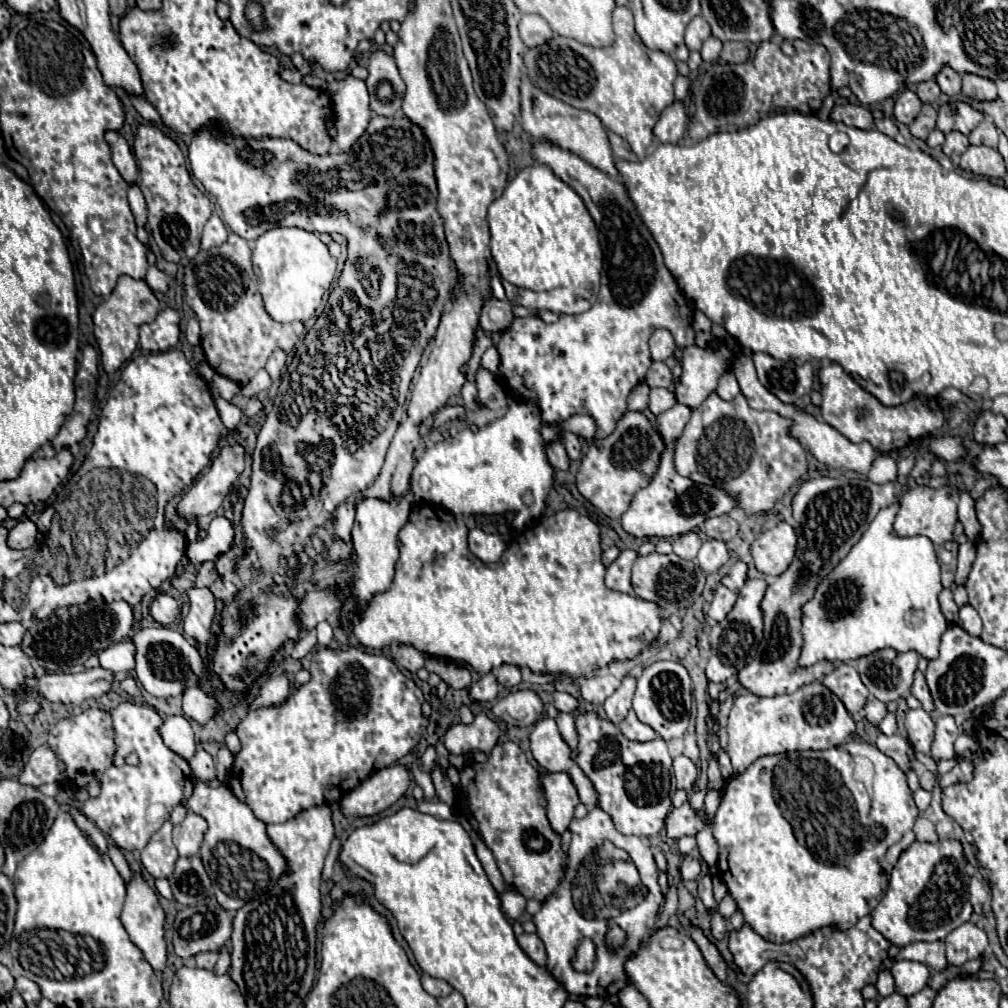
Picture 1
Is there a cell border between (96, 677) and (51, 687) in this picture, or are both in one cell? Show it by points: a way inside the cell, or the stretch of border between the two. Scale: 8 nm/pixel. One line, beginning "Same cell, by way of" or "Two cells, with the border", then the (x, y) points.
Same cell, by way of (73, 685)

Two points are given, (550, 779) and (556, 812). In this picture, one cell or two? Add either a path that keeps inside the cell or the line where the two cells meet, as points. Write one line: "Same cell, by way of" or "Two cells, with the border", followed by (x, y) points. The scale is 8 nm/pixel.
Same cell, by way of (551, 796)

